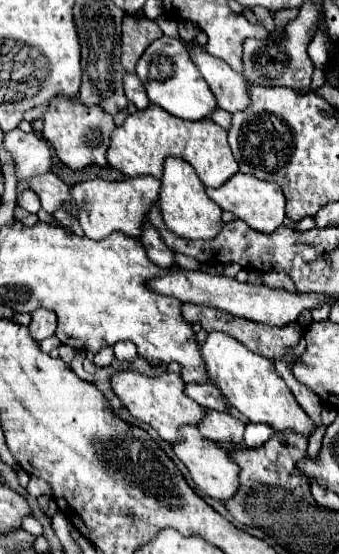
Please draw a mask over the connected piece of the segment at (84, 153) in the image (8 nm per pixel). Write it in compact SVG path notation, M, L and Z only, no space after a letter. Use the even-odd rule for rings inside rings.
M55 95L49 101L49 109L43 117L43 137L53 147L55 155L71 169L83 169L87 165L107 165L105 151L109 145L109 135L115 129L113 115L109 115L99 105L85 105L79 99L65 95Z

